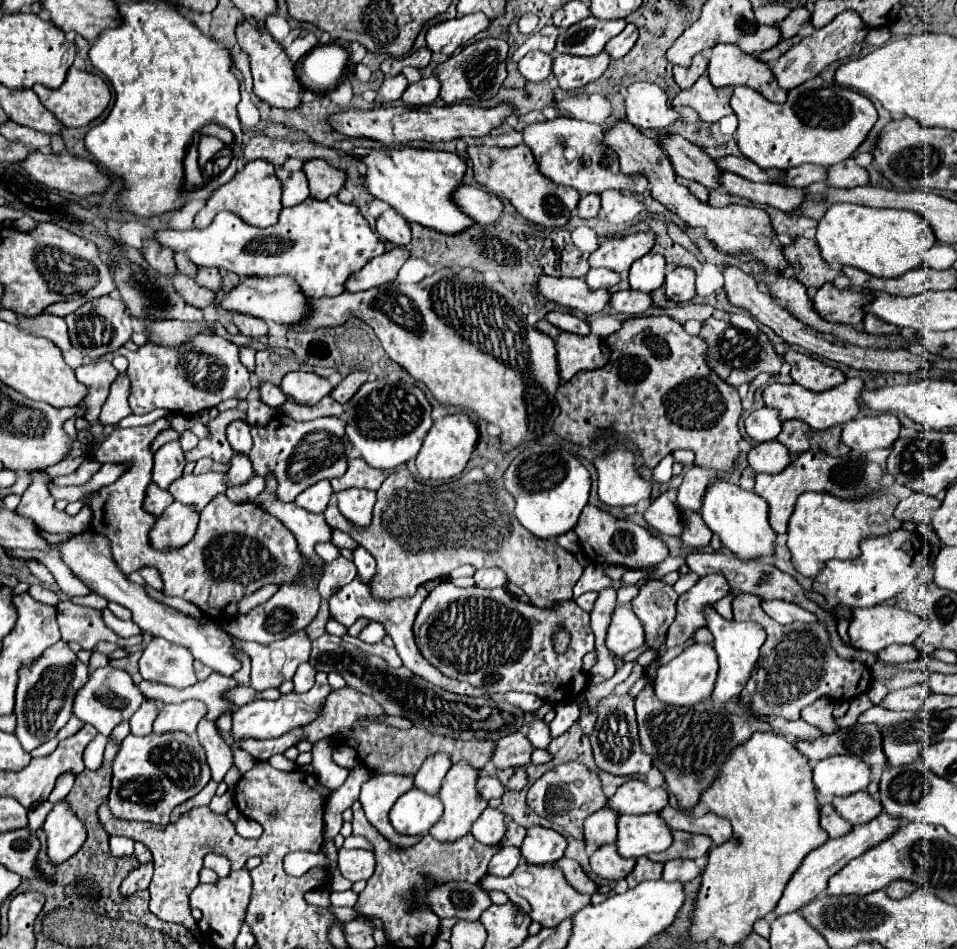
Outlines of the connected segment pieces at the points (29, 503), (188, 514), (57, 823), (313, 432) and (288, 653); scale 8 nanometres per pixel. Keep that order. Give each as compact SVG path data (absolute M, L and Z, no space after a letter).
M35 470L35 472L29 472L29 476L31 476L31 484L25 490L25 494L15 510L17 514L21 514L23 518L35 520L35 524L39 524L39 528L53 534L78 534L87 530L92 514L85 504L89 502L91 493L82 497L81 501L84 506L76 516L67 516L66 512L53 508L53 496L47 486L51 480L49 474L45 470Z
M173 502L157 518L157 524L151 532L151 542L159 550L173 548L173 546L183 546L195 534L197 522L199 522L199 512L195 510L195 506Z
M65 802L53 806L43 830L47 836L47 858L53 866L71 858L85 840L83 824L75 818Z
M277 414L267 426L251 428L253 448L249 452L255 474L267 476L273 472L277 478L277 494L283 502L293 502L311 484L327 478L339 478L347 470L347 460L351 454L351 442L345 434L345 424L341 418L315 418L311 422L297 422L285 414Z
M295 632L283 640L271 642L271 644L257 644L257 642L247 642L241 638L231 636L233 644L237 648L241 648L249 658L251 658L251 686L255 690L267 690L267 688L279 688L285 680L291 680L297 666L301 662L309 660L309 650L311 650L311 642L307 638L305 632Z

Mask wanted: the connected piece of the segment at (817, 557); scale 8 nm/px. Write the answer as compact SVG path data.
M881 488L873 496L861 500L839 500L823 492L803 492L789 518L787 546L791 550L791 564L803 576L815 576L815 572L831 558L849 560L859 556L861 538L875 534L883 536L901 528L901 522L893 516L897 504L899 498L889 488Z

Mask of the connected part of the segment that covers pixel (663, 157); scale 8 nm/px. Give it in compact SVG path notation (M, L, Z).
M617 120L613 126L605 126L603 132L603 144L611 148L617 158L623 174L643 174L649 180L649 192L655 200L665 204L671 212L675 212L687 226L703 226L707 228L707 238L727 254L739 254L739 252L749 252L745 260L759 260L767 268L775 268L779 272L789 270L781 246L775 246L775 234L769 222L767 212L761 208L751 208L751 206L739 206L739 204L729 204L723 208L713 208L709 204L703 204L695 200L695 196L681 184L675 182L675 172L671 168L671 162L667 154L659 148L659 144L645 134L641 134L639 128L635 128L627 120Z

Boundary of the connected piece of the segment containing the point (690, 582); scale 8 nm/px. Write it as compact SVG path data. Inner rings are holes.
M689 572L689 574L681 576L673 588L675 588L677 594L685 594L685 592L687 592L689 588L693 588L697 582L699 582L699 576L695 576L693 572Z

